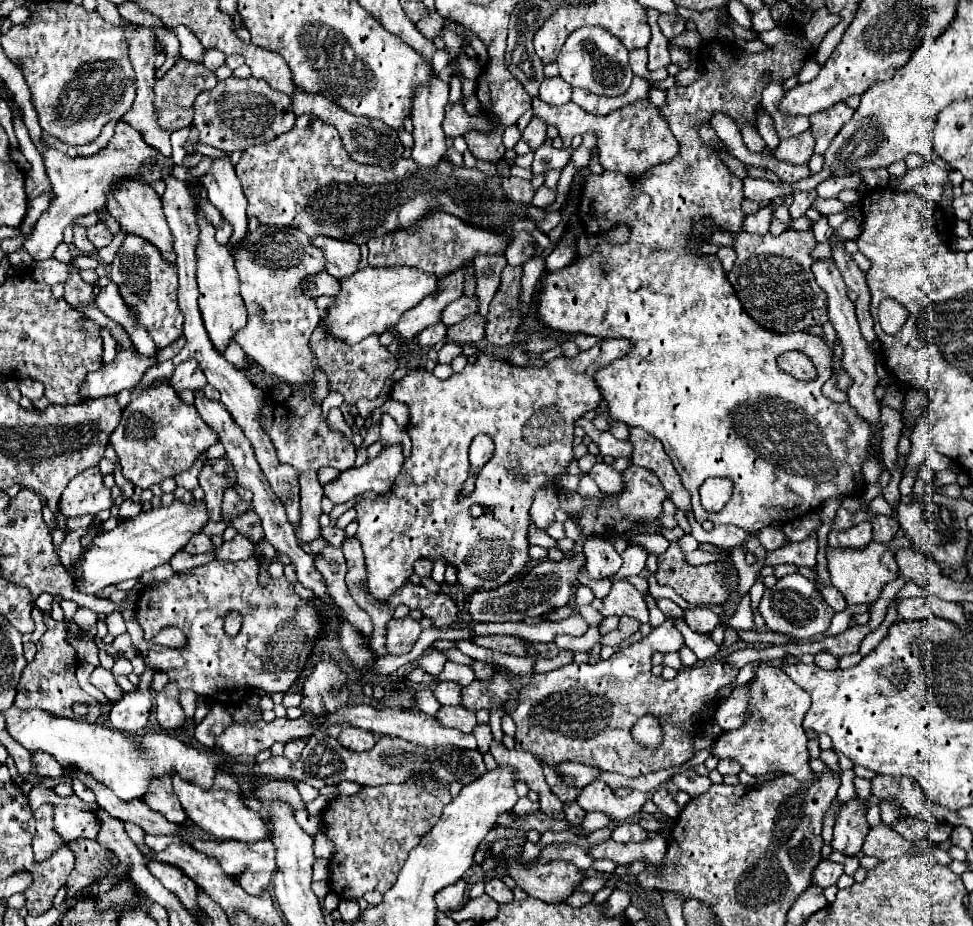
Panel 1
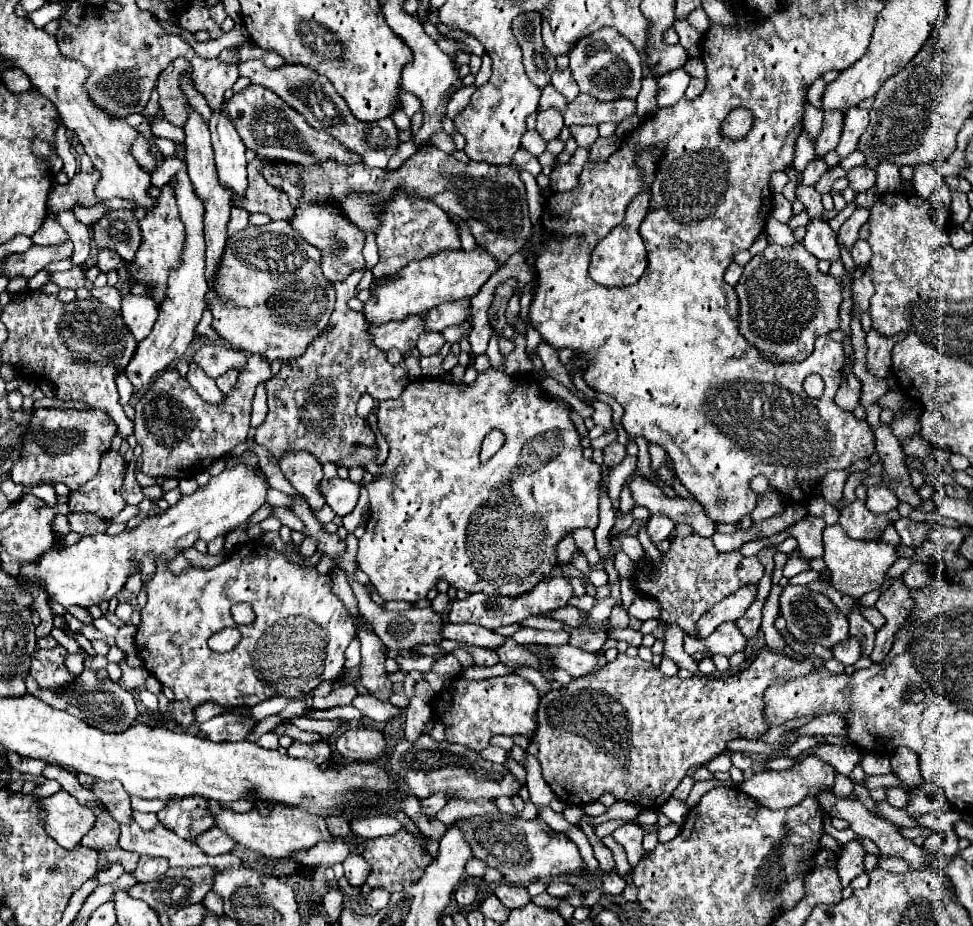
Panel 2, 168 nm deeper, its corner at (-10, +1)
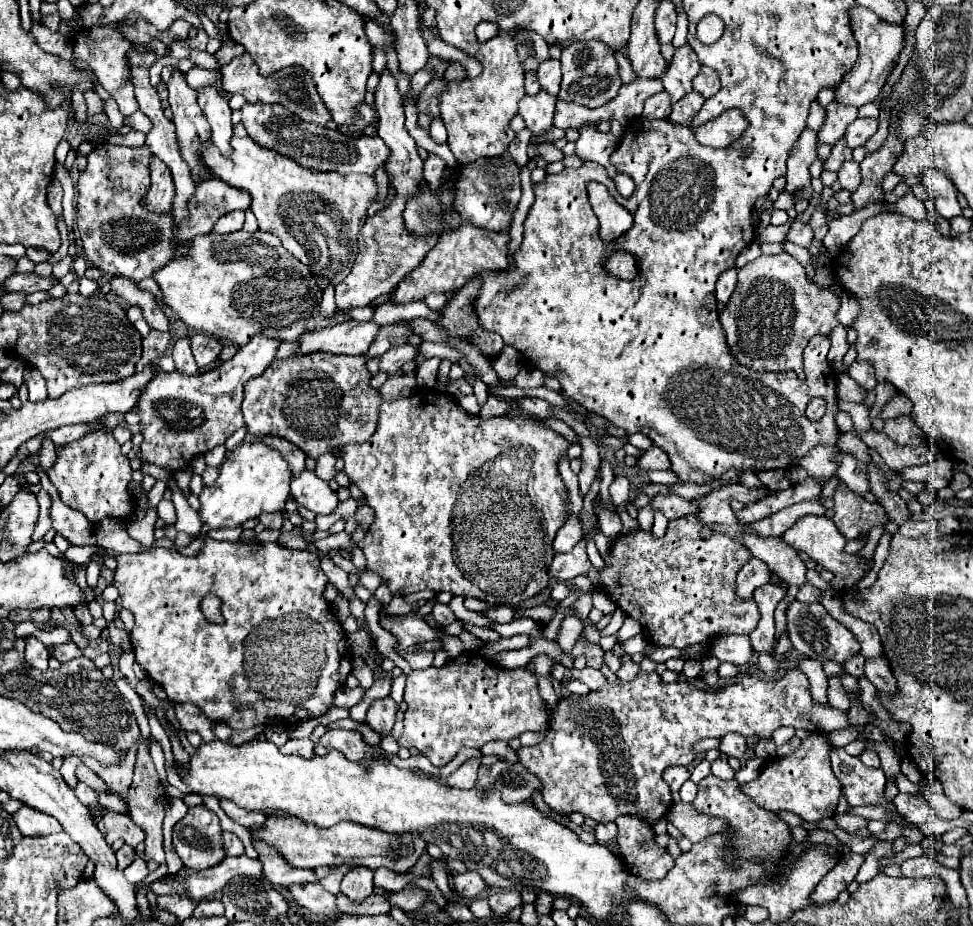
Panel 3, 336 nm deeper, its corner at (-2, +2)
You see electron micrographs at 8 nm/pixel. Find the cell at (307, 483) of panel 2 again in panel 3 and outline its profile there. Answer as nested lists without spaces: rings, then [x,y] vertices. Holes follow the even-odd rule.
[[[264,436],[264,444],[266,444],[266,446],[274,446],[274,450],[278,450],[278,452],[284,456],[284,460],[290,464],[290,470],[294,472],[294,476],[296,476],[300,470],[304,470],[306,454],[304,454],[300,448],[292,446],[292,442],[288,442],[288,440],[280,438],[280,436]]]

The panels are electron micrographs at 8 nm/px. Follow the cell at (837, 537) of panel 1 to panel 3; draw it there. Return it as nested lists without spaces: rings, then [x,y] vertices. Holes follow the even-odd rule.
[[[840,484],[834,490],[834,524],[844,534],[846,540],[854,540],[860,534],[868,532],[874,524],[886,524],[886,512],[878,502],[866,502],[862,496],[848,490],[846,484]]]

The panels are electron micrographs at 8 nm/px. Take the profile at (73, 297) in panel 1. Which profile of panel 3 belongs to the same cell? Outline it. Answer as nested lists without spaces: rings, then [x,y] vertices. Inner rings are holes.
[[[34,272],[32,274],[12,274],[6,282],[4,288],[6,292],[24,292],[24,294],[32,294],[38,290],[48,290],[52,288],[56,282],[50,278],[40,278]]]

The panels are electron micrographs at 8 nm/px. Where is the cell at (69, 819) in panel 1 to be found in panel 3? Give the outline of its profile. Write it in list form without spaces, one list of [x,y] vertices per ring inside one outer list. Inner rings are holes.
[[[20,806],[12,818],[24,836],[48,836],[60,832],[60,822],[56,822],[56,818],[48,818],[48,814],[40,814],[30,806]]]

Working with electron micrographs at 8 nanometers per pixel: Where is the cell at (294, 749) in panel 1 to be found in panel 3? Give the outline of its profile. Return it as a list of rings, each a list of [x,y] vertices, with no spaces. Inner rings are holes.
[[[288,740],[282,748],[280,748],[280,752],[282,754],[300,754],[300,756],[304,756],[304,758],[310,758],[314,752],[312,752],[312,746],[314,746],[314,742],[312,740]]]

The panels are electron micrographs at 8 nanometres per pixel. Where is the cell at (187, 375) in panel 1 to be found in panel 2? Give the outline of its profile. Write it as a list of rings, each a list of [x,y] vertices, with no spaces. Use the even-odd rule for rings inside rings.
[[[200,347],[192,359],[212,379],[226,373],[228,369],[240,371],[248,361],[248,357],[242,351],[234,351],[228,347]]]

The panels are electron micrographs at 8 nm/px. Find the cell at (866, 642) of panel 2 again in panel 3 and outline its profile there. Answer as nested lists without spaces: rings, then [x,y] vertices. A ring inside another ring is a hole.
[[[858,654],[856,658],[852,658],[852,660],[848,660],[846,664],[844,664],[844,672],[846,674],[850,674],[850,676],[854,676],[854,678],[862,678],[864,676],[864,658]]]

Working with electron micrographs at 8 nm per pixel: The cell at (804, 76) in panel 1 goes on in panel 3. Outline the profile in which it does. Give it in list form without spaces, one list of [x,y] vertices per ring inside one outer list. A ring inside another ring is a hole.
[[[814,102],[810,108],[810,114],[808,114],[810,130],[820,130],[824,126],[824,120],[826,120],[826,110],[818,102]]]

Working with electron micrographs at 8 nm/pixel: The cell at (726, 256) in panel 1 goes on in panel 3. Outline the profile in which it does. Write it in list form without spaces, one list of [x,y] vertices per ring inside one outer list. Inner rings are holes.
[[[730,268],[718,278],[718,284],[716,284],[716,300],[718,300],[718,304],[724,304],[724,306],[728,304],[732,292],[734,292],[734,286],[736,286],[736,268]]]

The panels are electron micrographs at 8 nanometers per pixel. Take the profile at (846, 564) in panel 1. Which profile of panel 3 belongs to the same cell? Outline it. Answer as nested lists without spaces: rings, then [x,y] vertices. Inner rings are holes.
[[[804,516],[800,520],[796,520],[784,534],[782,534],[782,540],[788,542],[788,546],[792,546],[794,550],[800,550],[800,552],[806,552],[814,562],[818,562],[822,568],[834,572],[834,580],[832,580],[832,588],[834,590],[848,590],[852,588],[866,572],[866,566],[868,562],[866,560],[860,560],[856,554],[844,554],[844,536],[838,534],[836,530],[836,524],[826,518],[826,516]]]

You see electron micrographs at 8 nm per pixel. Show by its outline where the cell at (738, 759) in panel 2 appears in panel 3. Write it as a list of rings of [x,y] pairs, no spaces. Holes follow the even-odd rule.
[[[726,734],[720,738],[720,746],[718,750],[724,754],[724,756],[734,756],[734,758],[742,758],[744,752],[746,752],[746,740],[738,734]]]

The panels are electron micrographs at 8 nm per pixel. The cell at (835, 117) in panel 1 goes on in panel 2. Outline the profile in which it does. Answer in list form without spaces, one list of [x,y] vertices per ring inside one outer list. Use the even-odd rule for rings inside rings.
[[[850,107],[848,111],[844,111],[844,129],[842,129],[840,143],[836,147],[836,153],[840,157],[846,157],[856,149],[856,143],[864,133],[866,125],[868,125],[868,111],[860,107]]]

